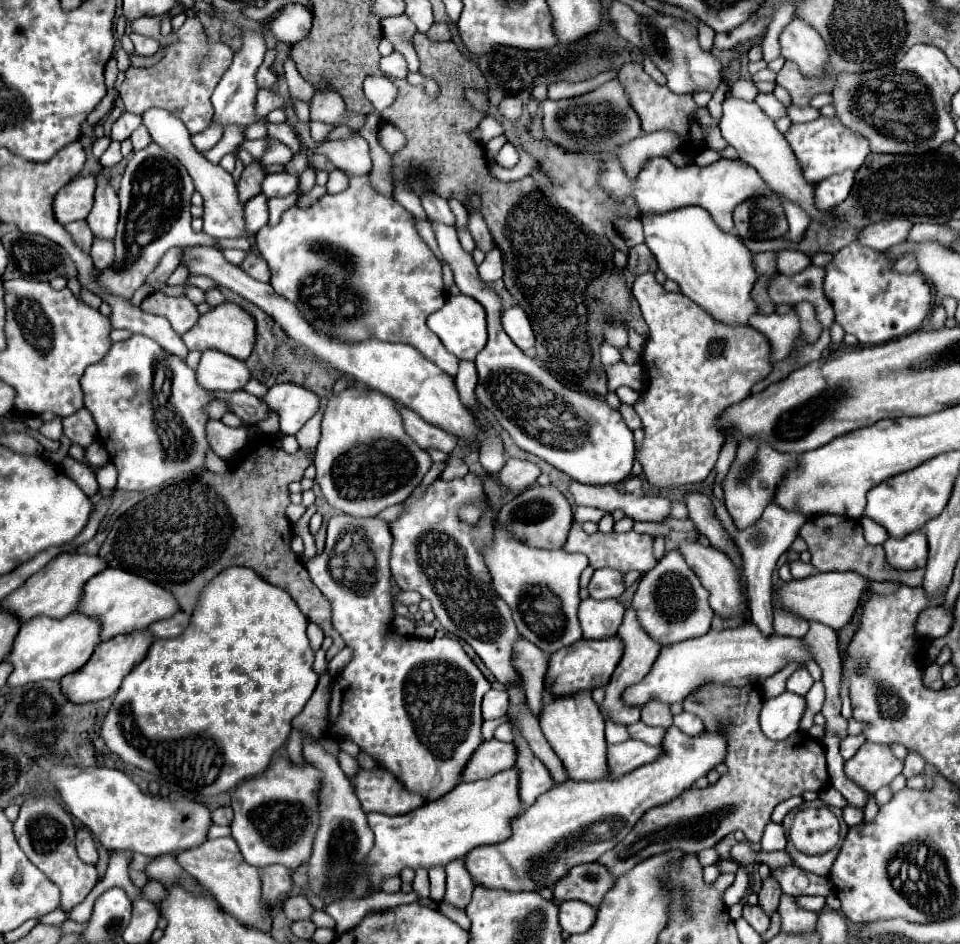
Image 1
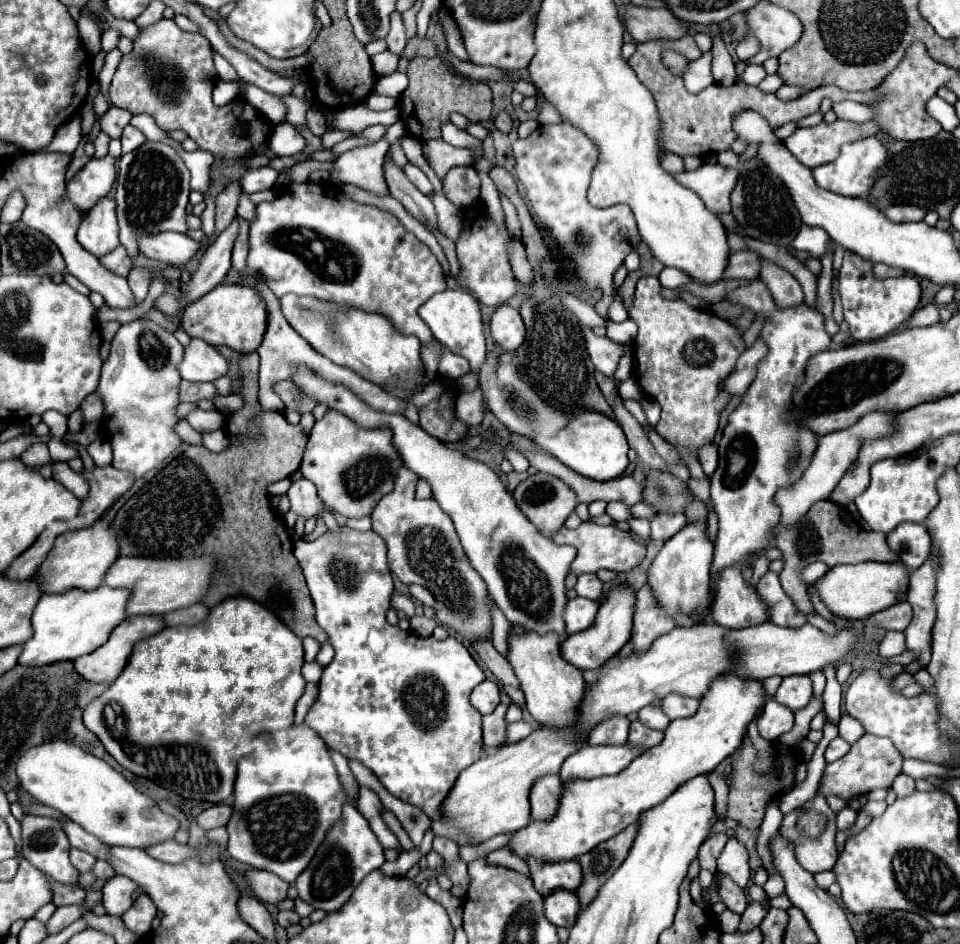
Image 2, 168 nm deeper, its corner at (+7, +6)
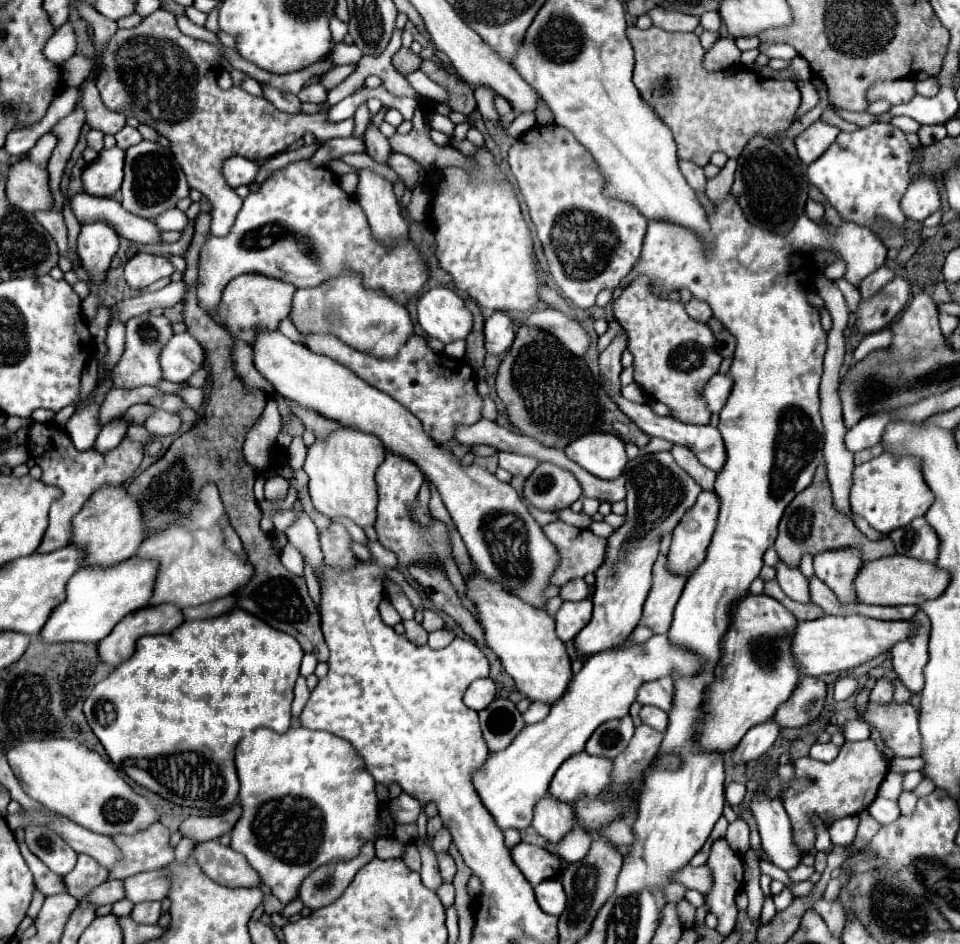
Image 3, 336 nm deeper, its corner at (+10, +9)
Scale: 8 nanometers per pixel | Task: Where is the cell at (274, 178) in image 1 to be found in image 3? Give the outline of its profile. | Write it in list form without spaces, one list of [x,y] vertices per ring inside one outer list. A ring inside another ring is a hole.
[[[236,156],[232,160],[226,160],[226,164],[224,164],[224,178],[226,178],[226,182],[232,188],[238,188],[242,184],[244,186],[250,186],[256,180],[258,170],[260,170],[260,164],[258,162]]]

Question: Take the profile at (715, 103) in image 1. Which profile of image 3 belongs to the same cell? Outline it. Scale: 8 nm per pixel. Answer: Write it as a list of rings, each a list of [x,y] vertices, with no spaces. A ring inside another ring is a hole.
[[[706,12],[706,14],[700,18],[700,26],[702,26],[704,30],[708,30],[708,32],[714,32],[714,34],[720,32],[720,24],[722,24],[722,20],[720,20],[718,12]]]

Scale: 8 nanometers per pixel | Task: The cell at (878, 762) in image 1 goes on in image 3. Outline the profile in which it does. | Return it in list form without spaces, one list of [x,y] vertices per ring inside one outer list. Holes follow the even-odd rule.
[[[872,738],[862,742],[844,742],[840,754],[832,762],[816,762],[812,758],[798,758],[794,762],[796,774],[794,782],[784,792],[784,808],[792,820],[794,836],[798,836],[798,846],[808,852],[814,846],[814,830],[808,822],[808,814],[816,812],[822,820],[842,818],[850,814],[858,814],[870,806],[876,798],[878,786],[888,774],[890,760],[878,750]]]

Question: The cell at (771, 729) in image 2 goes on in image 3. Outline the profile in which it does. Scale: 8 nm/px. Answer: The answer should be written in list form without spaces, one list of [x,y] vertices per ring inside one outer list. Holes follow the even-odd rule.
[[[774,718],[750,728],[734,750],[734,762],[748,762],[762,758],[766,750],[774,744],[778,734],[780,734],[780,726]]]

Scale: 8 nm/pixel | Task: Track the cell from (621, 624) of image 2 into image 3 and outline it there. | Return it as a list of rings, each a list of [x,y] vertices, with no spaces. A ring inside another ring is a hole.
[[[670,452],[642,454],[626,464],[626,522],[608,538],[608,556],[596,570],[596,590],[592,594],[592,620],[576,634],[576,650],[588,658],[596,652],[616,648],[636,628],[642,604],[650,590],[650,568],[660,550],[660,536],[672,532],[684,512],[694,506],[702,488],[674,462]]]

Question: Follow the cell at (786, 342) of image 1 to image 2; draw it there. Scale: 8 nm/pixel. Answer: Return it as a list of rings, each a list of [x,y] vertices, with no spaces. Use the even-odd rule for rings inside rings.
[[[761,339],[755,341],[755,345],[751,349],[747,349],[735,363],[733,373],[729,375],[729,379],[725,379],[725,391],[729,391],[731,397],[735,395],[743,395],[747,391],[747,387],[751,385],[751,381],[755,379],[755,371],[757,371],[757,363],[767,355],[767,347]]]

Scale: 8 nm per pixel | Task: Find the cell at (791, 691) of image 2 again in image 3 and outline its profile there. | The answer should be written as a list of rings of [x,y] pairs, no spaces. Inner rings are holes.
[[[800,678],[794,694],[778,706],[774,718],[782,728],[800,728],[820,716],[826,700],[826,684],[818,678]]]

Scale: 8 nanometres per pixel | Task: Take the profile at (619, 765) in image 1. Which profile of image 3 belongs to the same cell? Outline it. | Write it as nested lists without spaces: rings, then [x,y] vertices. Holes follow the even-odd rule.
[[[578,752],[558,768],[550,782],[550,794],[560,800],[578,800],[578,796],[598,796],[610,784],[610,772],[614,760],[604,756],[592,756],[588,752]]]

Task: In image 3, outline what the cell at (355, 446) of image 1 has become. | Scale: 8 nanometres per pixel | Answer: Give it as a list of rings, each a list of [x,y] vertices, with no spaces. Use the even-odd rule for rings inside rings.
[[[338,428],[326,438],[318,438],[304,462],[304,472],[310,476],[310,498],[318,512],[326,516],[346,516],[360,528],[372,526],[376,520],[376,470],[384,462],[386,450],[376,436],[360,430]]]

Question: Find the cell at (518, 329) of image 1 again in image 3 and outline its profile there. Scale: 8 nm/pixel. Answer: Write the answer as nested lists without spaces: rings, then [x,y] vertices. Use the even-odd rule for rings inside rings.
[[[494,312],[484,326],[484,336],[486,336],[486,352],[490,354],[502,354],[506,352],[514,338],[516,338],[516,322],[510,318],[508,312]]]

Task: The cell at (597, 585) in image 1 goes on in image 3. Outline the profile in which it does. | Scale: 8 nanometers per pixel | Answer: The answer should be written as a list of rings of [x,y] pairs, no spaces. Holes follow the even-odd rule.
[[[574,578],[560,588],[560,596],[562,600],[574,600],[574,602],[584,600],[588,598],[588,584],[584,582],[584,578]]]

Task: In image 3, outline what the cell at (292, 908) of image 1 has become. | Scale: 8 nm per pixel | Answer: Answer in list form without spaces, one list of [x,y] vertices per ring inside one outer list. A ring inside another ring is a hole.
[[[216,840],[204,842],[198,846],[198,864],[206,874],[222,886],[244,886],[244,888],[258,888],[260,876],[250,868],[246,858],[234,852],[228,846],[218,844]]]

